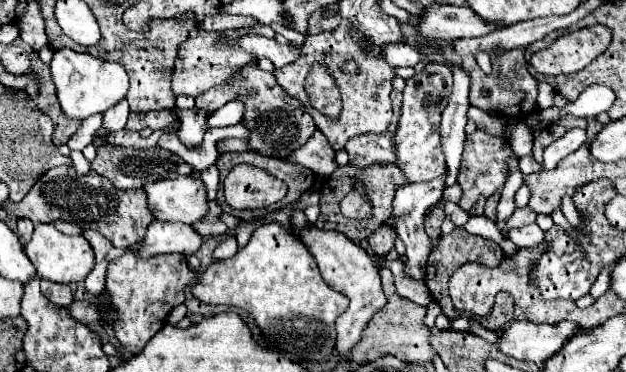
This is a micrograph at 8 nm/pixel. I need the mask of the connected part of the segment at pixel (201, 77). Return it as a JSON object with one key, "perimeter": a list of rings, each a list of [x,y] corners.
{"perimeter":[[[253,25],[253,27],[243,27],[243,29],[227,29],[227,31],[199,31],[197,37],[183,41],[177,61],[175,61],[175,71],[173,71],[173,93],[175,95],[191,95],[197,97],[199,93],[225,83],[237,71],[241,71],[247,63],[253,61],[251,55],[245,55],[241,49],[231,49],[231,47],[217,47],[219,41],[231,41],[231,39],[241,39],[241,35],[255,33],[255,35],[265,35],[265,37],[275,37],[275,31],[267,25]]]}

